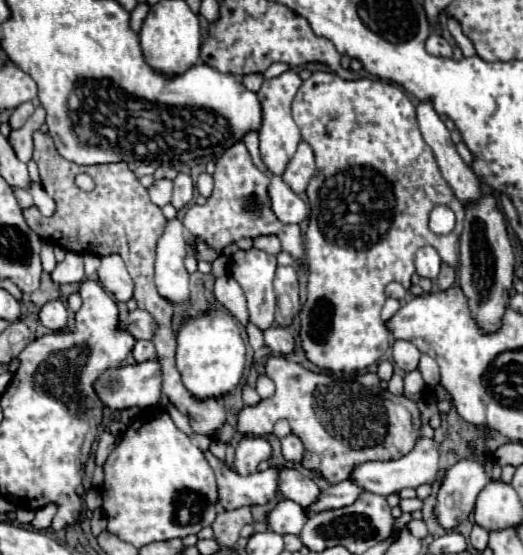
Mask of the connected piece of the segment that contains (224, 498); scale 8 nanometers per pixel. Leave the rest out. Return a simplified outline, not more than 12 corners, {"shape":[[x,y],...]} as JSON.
{"shape":[[204,457],[216,473],[224,509],[268,505],[278,499],[274,467],[242,477]]}

